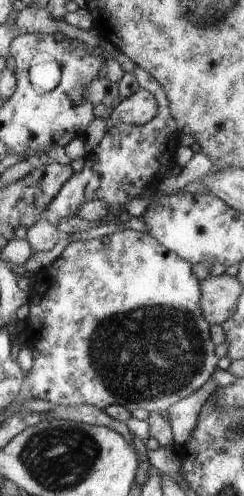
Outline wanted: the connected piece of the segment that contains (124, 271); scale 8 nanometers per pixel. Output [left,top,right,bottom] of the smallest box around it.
[25,229,218,412]

